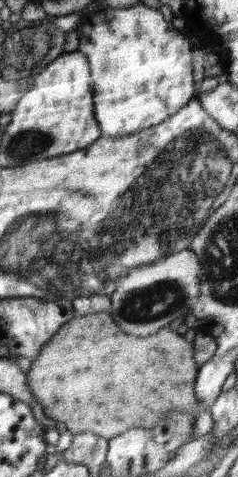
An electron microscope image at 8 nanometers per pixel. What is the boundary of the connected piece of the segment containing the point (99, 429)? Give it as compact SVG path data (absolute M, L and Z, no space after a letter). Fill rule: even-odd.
M109 313L79 314L64 323L46 345L32 371L26 373L26 380L44 414L64 422L70 433L92 431L112 439L134 427L154 427L172 411L188 415L201 412L200 400L194 392L199 367L194 363L193 343L188 345L188 341L166 326L150 337L128 337L114 325ZM182 349L186 349L186 357L168 357L168 351L176 355ZM154 351L164 351L160 355L164 359L154 359ZM104 353L126 355L122 357L122 367L112 367L110 371L104 365Z

